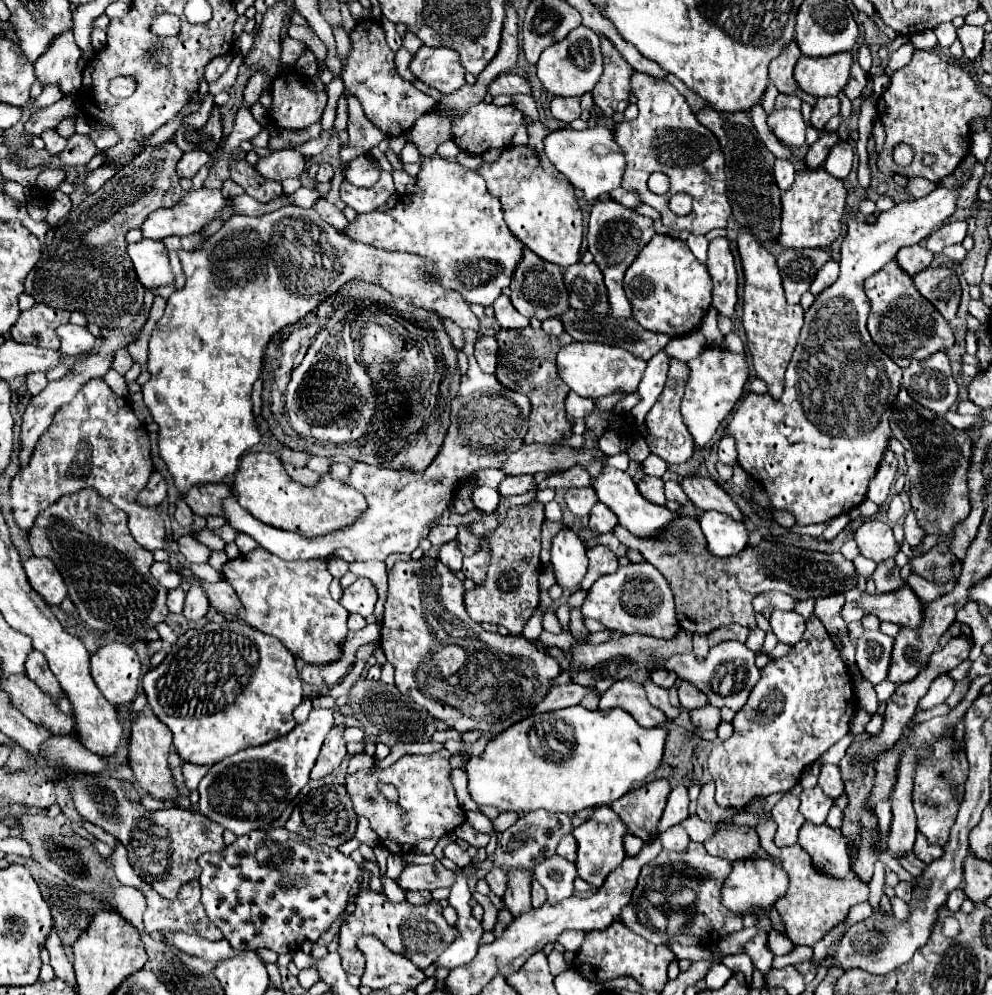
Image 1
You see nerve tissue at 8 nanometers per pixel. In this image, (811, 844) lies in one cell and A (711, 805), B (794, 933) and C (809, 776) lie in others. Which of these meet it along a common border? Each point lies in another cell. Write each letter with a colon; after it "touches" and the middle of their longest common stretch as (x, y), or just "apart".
A: apart
B: touches (817, 870)
C: apart

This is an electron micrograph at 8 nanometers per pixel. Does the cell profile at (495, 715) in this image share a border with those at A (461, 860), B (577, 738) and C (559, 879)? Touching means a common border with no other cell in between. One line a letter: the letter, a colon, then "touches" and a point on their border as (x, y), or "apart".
A: apart
B: touches (513, 724)
C: apart

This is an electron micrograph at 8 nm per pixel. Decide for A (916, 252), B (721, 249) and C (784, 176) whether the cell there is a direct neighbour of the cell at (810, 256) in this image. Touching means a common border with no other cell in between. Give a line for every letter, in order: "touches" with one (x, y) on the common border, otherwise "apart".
A: apart
B: apart
C: apart

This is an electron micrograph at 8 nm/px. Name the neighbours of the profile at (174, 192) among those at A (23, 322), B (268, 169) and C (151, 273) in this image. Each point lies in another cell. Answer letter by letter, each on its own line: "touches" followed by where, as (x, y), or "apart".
A: touches (53, 307)
B: apart
C: touches (133, 268)

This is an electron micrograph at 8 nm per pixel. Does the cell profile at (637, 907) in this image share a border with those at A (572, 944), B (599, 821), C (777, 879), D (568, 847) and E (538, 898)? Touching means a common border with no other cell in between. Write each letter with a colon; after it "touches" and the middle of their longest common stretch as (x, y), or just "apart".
A: apart
B: apart
C: touches (720, 894)
D: apart
E: apart

